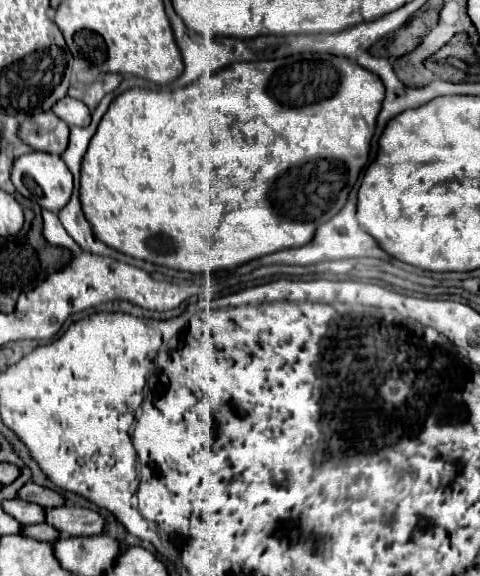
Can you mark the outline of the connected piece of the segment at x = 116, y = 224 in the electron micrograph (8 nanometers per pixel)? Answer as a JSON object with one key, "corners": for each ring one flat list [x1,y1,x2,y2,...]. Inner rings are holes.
{"corners":[[295,54,283,60,237,62,215,74,201,76,201,80,185,88,169,92,131,88,119,94,113,104,109,104,109,110,105,112,97,128,97,136,93,136,93,140,89,142,89,152,85,152,85,160,81,162,81,208,93,228,93,236,97,236,97,240,101,240,103,244,133,258,191,274,233,270,257,256,265,256,269,252,279,252,285,248,299,248,303,244,309,244,317,226,325,224,325,220,331,220,347,202,347,196,355,186,361,168,367,164,369,144,375,132,375,120,381,110,383,98,385,88,373,72,367,72,355,62,333,54]]}

